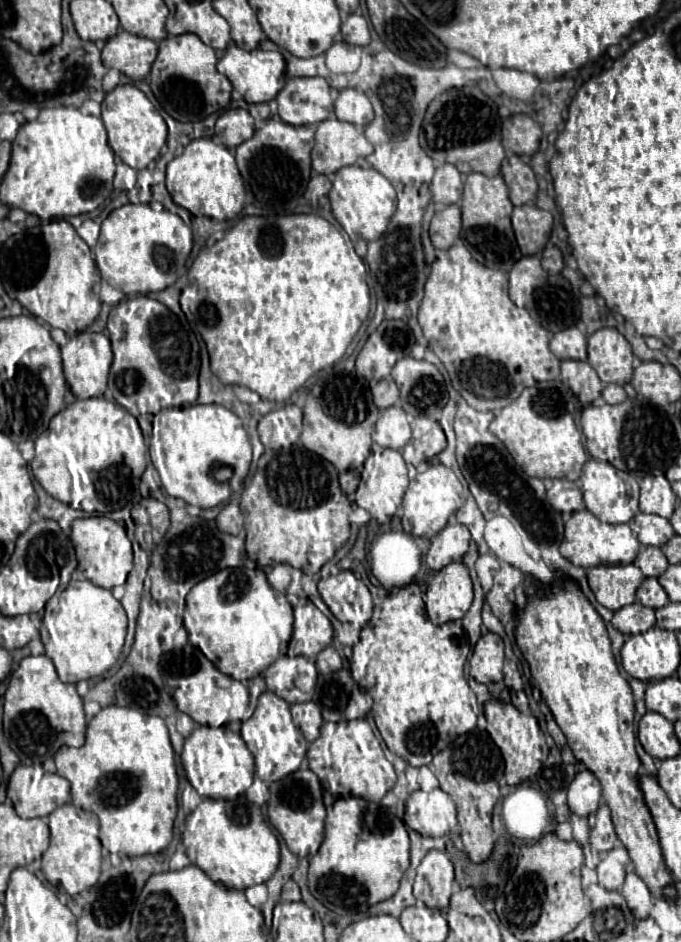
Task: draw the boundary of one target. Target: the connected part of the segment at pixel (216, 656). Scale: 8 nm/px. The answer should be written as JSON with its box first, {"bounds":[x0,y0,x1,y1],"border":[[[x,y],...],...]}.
{"bounds":[184,568,293,682],"border":[[[225,568],[197,582],[186,596],[185,611],[184,620],[195,620],[209,638],[209,652],[203,654],[223,674],[241,682],[263,674],[271,662],[285,656],[293,632],[291,604],[269,586],[259,568]]]}

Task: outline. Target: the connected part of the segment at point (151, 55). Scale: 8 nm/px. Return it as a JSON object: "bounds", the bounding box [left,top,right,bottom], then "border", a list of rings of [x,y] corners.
{"bounds":[101,30,157,80],"border":[[[119,30],[117,36],[107,40],[101,58],[105,68],[115,68],[131,80],[143,80],[157,58],[157,42]]]}

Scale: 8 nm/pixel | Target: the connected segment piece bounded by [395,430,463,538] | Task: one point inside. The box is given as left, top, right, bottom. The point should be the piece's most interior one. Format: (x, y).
(433, 492)

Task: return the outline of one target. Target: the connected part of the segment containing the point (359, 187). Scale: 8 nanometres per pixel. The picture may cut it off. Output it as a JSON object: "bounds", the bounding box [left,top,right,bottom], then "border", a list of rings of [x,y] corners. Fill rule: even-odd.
{"bounds":[329,166,397,240],"border":[[[345,166],[339,172],[335,172],[329,200],[337,222],[341,224],[341,218],[349,218],[351,230],[361,234],[363,240],[377,240],[385,232],[397,208],[395,188],[391,186],[391,182],[375,168],[361,168],[361,166]]]}

